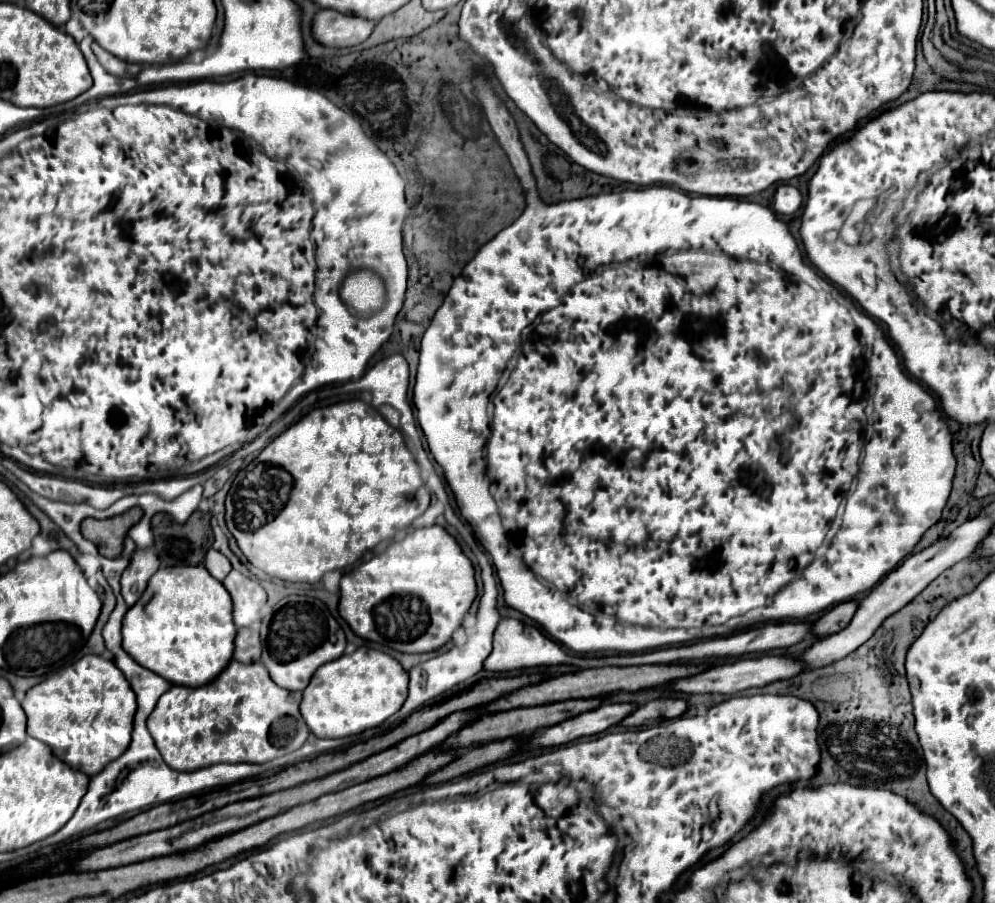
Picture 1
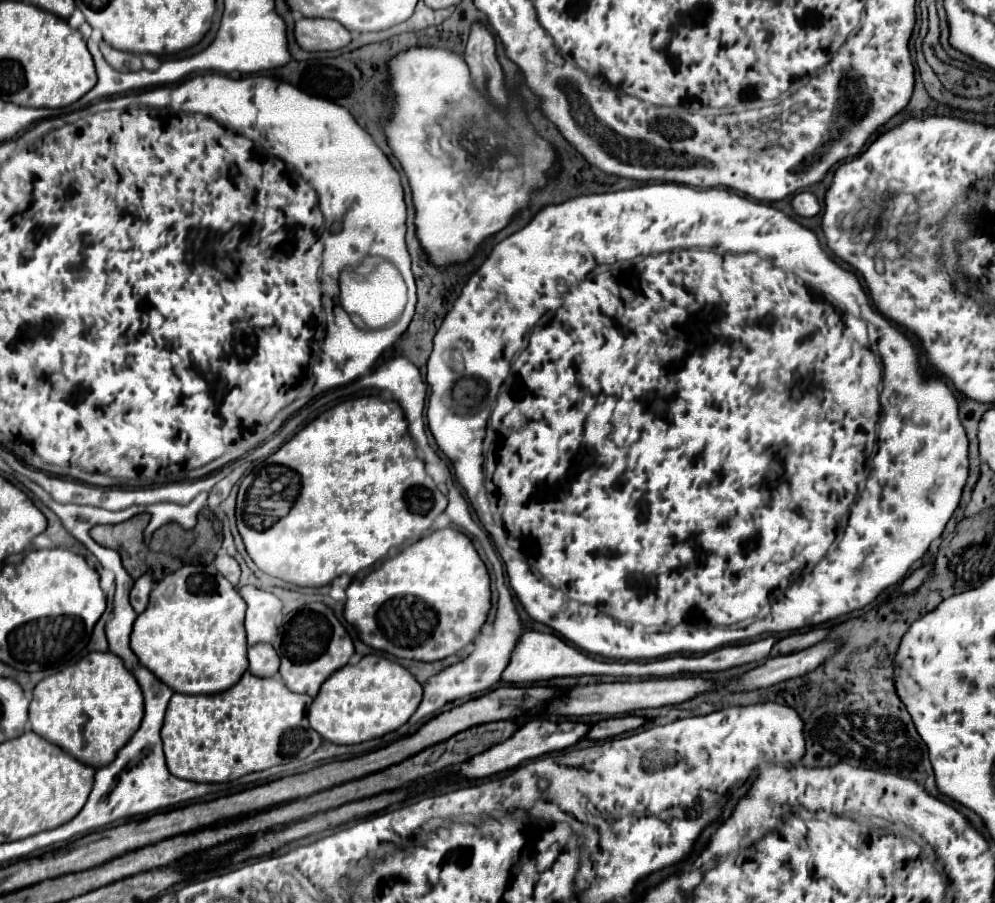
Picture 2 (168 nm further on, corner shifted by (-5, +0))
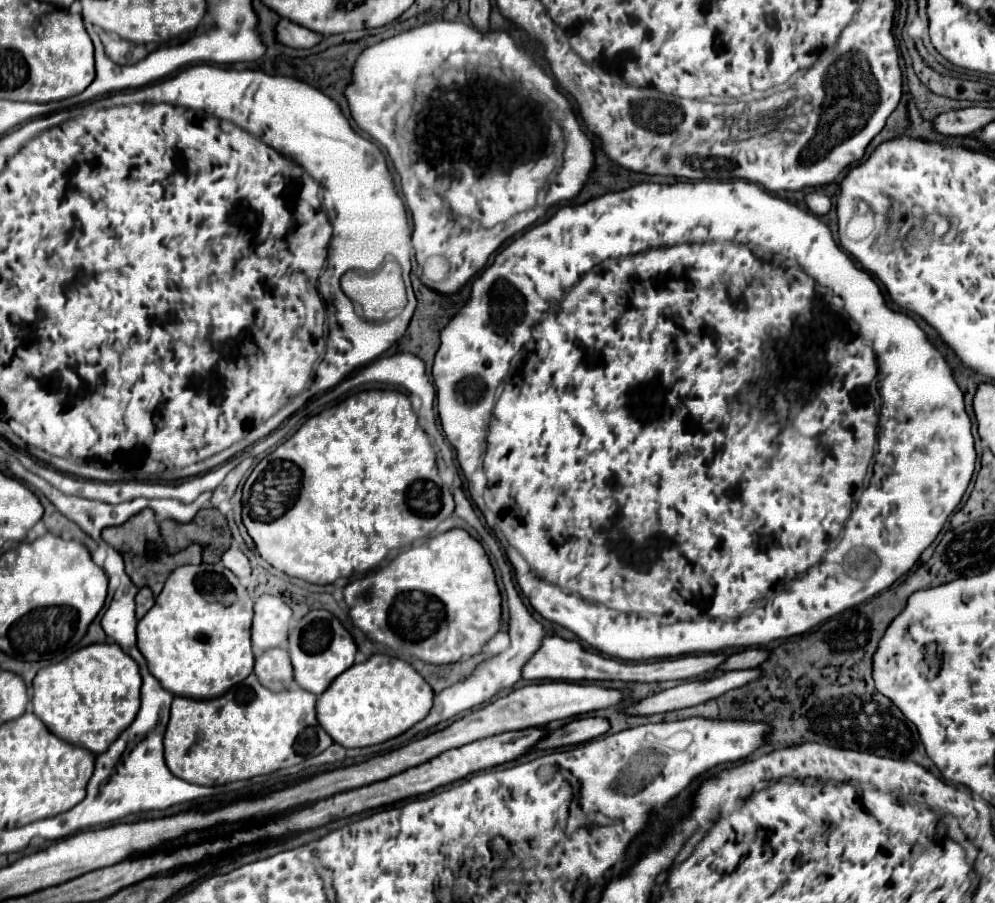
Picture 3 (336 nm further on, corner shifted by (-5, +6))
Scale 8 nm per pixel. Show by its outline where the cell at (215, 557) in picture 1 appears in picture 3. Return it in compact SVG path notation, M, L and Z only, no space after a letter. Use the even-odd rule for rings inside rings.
M230 547L224 555L222 555L222 563L242 581L242 583L248 583L248 577L250 577L250 563L248 563L248 557L238 549L238 547Z

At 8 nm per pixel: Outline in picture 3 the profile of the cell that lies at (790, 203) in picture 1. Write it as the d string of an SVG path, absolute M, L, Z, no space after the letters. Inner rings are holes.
M808 193L804 201L814 215L826 215L830 211L830 199L822 193Z

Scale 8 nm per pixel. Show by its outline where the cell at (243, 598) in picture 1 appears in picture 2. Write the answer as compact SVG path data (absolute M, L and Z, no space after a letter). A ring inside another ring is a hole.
M250 585L242 587L240 595L248 605L248 611L246 611L248 645L270 643L278 633L276 617L282 611L282 601L272 593Z

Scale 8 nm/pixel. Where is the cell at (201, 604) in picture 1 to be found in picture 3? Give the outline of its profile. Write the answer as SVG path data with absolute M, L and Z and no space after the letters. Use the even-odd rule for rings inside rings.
M182 565L166 579L154 607L138 621L138 647L152 675L174 695L212 699L252 673L250 647L254 599L236 575L220 565Z

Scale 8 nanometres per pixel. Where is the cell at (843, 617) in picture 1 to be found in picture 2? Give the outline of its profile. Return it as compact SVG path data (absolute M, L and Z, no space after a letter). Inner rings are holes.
M812 629L812 631L804 631L804 633L792 633L788 637L782 637L774 643L770 657L776 655L790 655L796 651L802 651L806 647L812 647L814 643L824 641L824 637L828 635L828 629Z

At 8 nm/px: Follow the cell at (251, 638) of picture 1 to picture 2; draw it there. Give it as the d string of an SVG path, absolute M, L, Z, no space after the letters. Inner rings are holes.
M252 645L248 647L250 673L256 677L274 677L280 669L280 657L272 645Z

